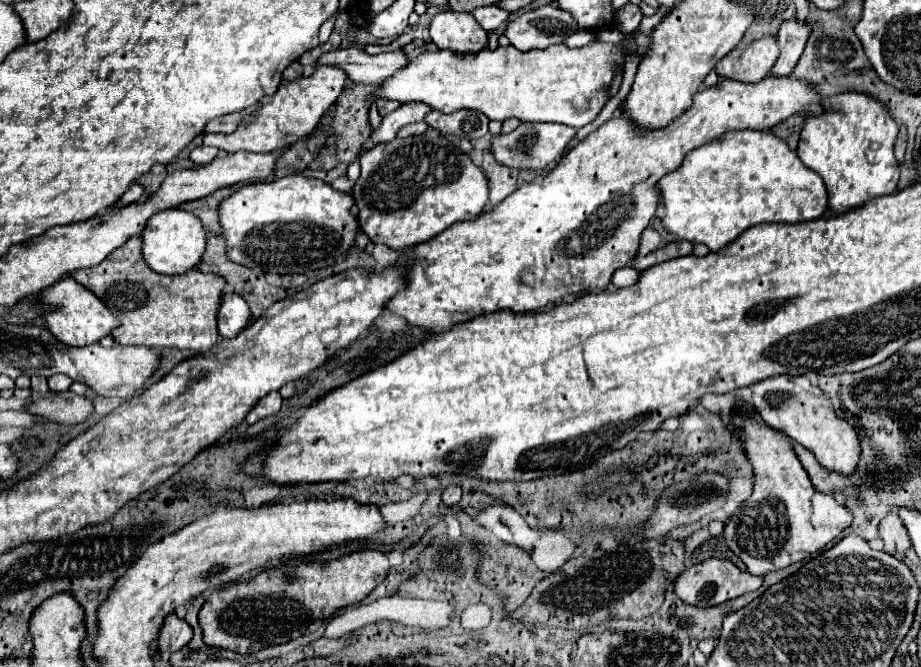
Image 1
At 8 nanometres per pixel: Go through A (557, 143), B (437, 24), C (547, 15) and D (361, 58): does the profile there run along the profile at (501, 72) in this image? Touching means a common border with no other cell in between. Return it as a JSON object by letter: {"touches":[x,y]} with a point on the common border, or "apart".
{"A":{"touches":[549,122]},"B":{"touches":[460,54]},"C":{"touches":[535,48]},"D":{"touches":[394,72]}}

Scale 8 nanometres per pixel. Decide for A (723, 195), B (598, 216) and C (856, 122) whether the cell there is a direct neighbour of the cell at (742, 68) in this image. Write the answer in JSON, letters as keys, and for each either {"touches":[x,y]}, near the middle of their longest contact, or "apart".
{"A":"apart","B":{"touches":[743,81]},"C":"apart"}

